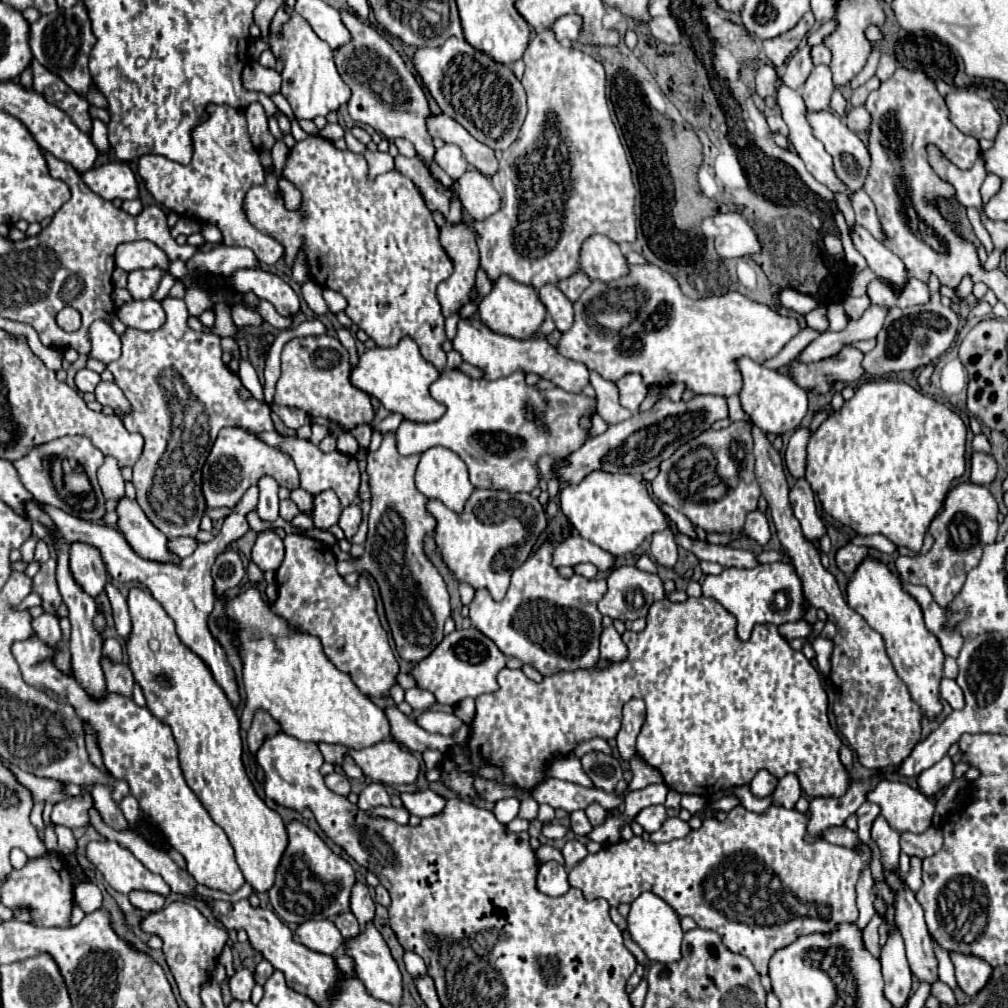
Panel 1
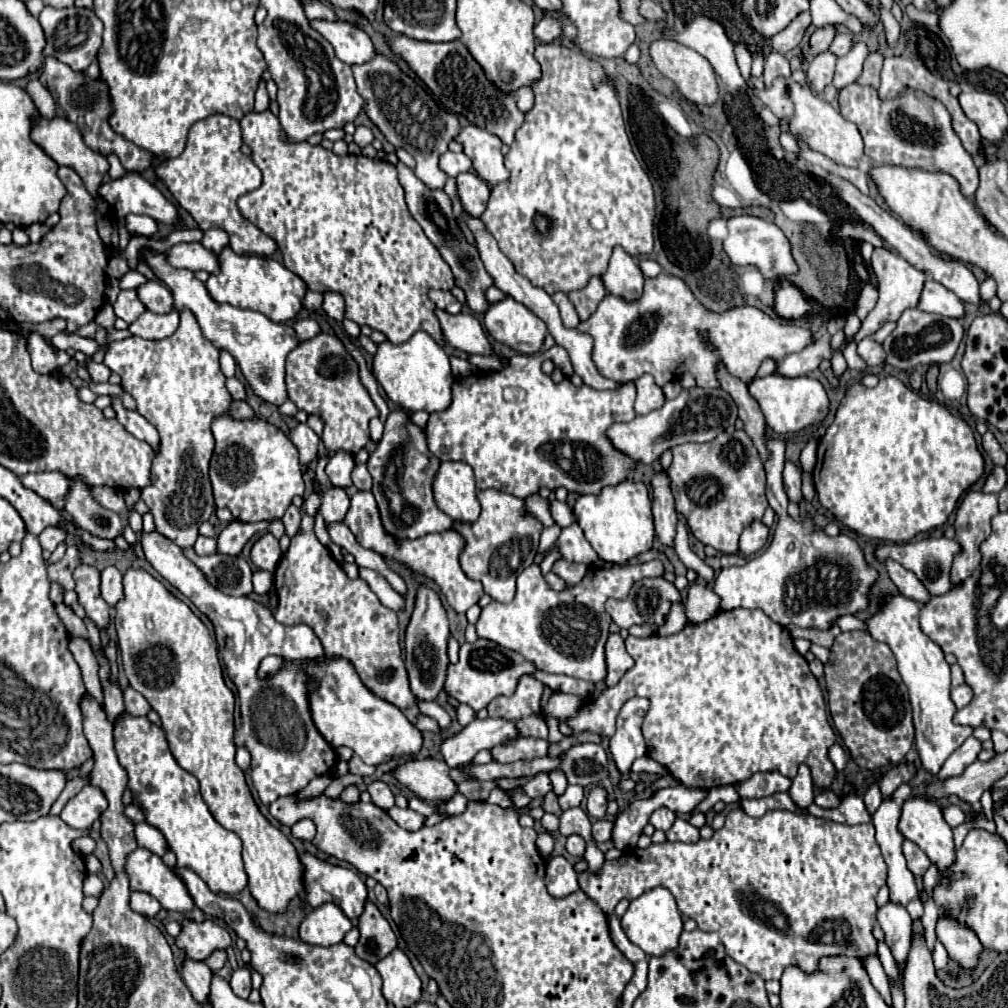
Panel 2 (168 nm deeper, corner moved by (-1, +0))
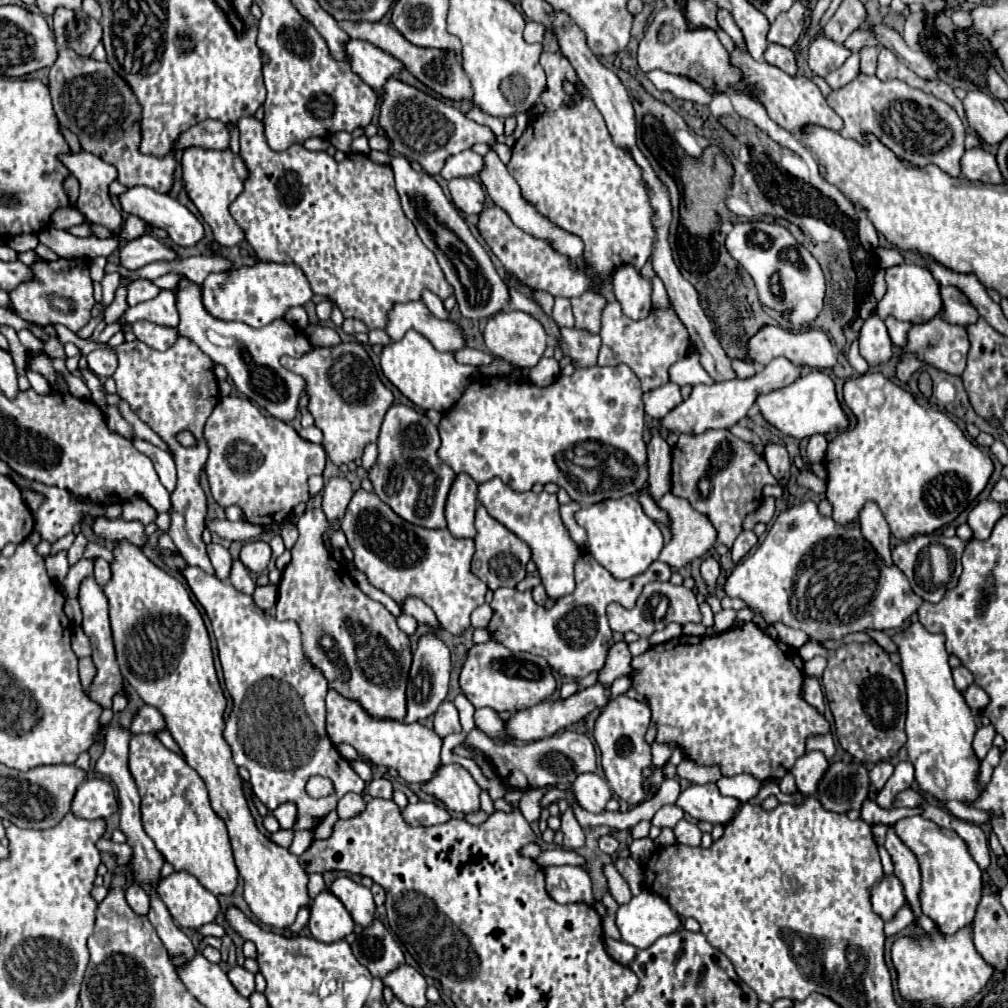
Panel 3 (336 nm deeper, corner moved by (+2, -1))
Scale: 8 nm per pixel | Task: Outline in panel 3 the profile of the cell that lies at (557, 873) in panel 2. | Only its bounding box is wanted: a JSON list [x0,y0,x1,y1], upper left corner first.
[544,866,594,904]

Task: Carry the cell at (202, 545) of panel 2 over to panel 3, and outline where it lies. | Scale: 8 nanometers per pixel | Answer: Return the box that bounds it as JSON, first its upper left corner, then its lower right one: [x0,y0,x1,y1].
[208,544,234,582]

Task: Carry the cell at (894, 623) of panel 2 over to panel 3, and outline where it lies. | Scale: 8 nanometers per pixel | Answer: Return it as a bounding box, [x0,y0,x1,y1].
[892,624,992,824]

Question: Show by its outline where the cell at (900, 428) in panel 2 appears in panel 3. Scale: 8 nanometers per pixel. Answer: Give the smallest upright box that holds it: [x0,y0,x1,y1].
[824,372,990,540]

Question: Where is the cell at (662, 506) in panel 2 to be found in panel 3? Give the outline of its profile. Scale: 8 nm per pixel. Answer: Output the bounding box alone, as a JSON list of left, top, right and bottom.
[648,424,670,502]

